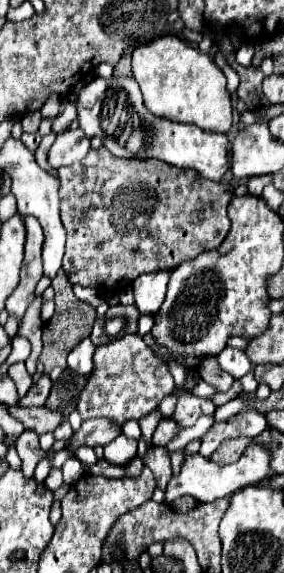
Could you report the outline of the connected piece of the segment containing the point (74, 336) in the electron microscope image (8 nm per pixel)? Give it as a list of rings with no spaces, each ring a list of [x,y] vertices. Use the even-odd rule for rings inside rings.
[[[63,269],[57,273],[57,277],[53,279],[51,287],[55,289],[55,315],[53,319],[49,319],[49,323],[45,325],[43,329],[43,353],[41,353],[41,363],[45,365],[47,373],[53,369],[53,367],[61,367],[65,369],[67,367],[67,355],[69,351],[83,339],[89,335],[91,327],[93,327],[93,321],[97,317],[97,311],[95,307],[91,307],[89,303],[83,303],[79,301],[73,291],[71,291],[71,285],[67,281],[67,275],[63,273]]]

